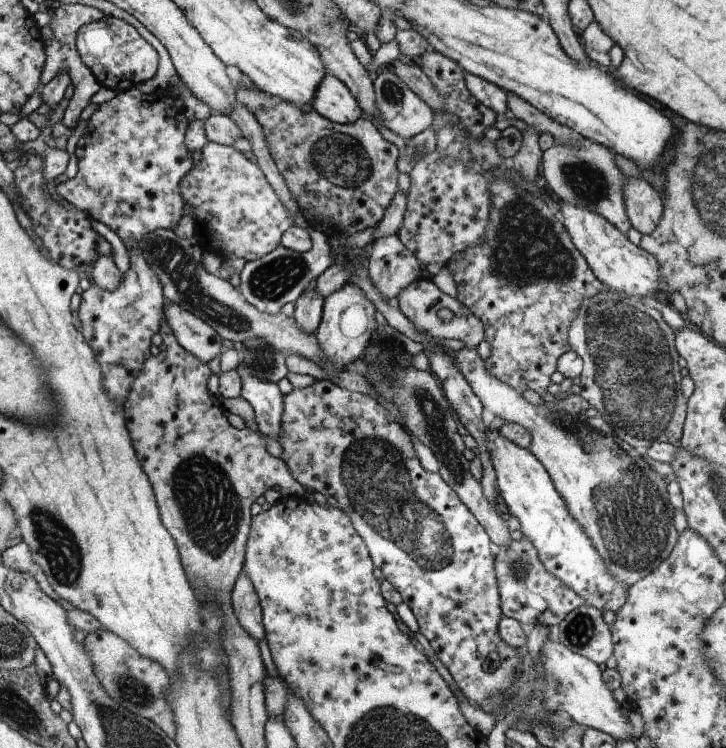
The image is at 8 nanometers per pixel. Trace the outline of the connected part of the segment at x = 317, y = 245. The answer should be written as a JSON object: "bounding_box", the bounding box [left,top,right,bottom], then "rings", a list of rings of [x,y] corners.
{"bounding_box":[239,230,333,315],"rings":[[[318,230],[313,233],[313,237],[313,247],[308,252],[299,253],[280,245],[262,258],[246,261],[239,274],[241,276],[239,289],[244,298],[260,312],[271,315],[279,313],[284,304],[296,301],[308,288],[308,284],[333,263],[329,254],[328,236]]]}

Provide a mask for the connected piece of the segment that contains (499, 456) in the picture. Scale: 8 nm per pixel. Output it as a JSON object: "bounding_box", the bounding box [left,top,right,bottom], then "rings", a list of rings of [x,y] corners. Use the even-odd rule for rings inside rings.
{"bounding_box":[487,430,627,612],"rings":[[[488,430],[487,449],[490,451],[495,473],[496,482],[500,488],[500,494],[510,510],[510,514],[520,521],[522,533],[526,535],[536,547],[539,559],[548,572],[558,577],[569,589],[576,591],[585,598],[588,605],[595,606],[598,610],[611,610],[616,612],[627,601],[627,588],[617,581],[607,569],[606,562],[599,555],[599,551],[593,546],[591,539],[586,535],[583,527],[572,518],[567,509],[562,495],[556,490],[554,480],[548,474],[546,467],[532,454],[530,449],[525,449],[510,439],[504,438],[497,431]]]}

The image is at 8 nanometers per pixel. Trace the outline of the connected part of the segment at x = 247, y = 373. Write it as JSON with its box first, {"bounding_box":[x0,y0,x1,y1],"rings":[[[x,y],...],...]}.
{"bounding_box":[236,362,284,439],"rings":[[[242,362],[236,370],[241,374],[241,397],[245,398],[255,410],[258,431],[263,436],[277,439],[281,429],[284,402],[284,395],[278,383],[258,378]]]}

